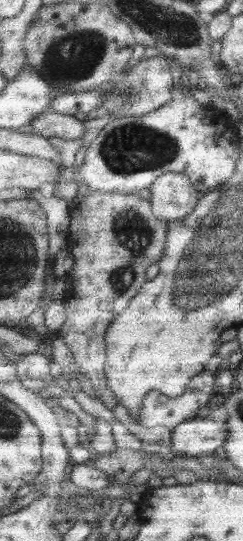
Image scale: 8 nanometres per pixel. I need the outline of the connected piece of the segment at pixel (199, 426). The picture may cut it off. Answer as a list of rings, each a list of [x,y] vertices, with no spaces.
[[[196,417],[170,431],[171,450],[196,459],[202,454],[220,454],[226,438],[226,422],[210,417]]]

